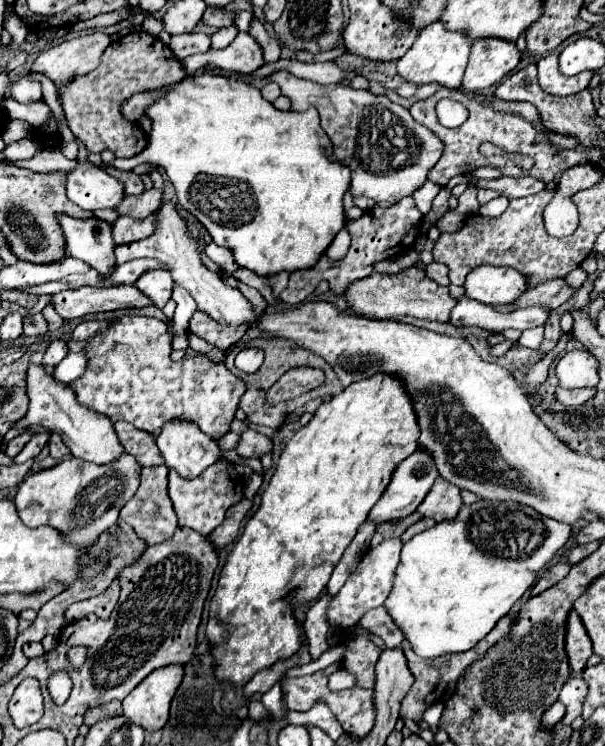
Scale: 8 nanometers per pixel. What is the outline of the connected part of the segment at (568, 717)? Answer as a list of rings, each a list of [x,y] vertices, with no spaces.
[[[580,676],[568,678],[568,682],[564,684],[564,688],[560,690],[560,696],[558,696],[558,702],[562,702],[566,706],[566,714],[564,714],[564,720],[560,724],[556,724],[554,730],[570,726],[582,714],[582,702],[584,702],[586,692],[588,692],[586,682]]]

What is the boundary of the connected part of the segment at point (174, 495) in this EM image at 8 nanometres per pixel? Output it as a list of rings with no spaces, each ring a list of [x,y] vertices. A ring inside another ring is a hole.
[[[218,460],[216,464],[208,466],[200,476],[192,478],[192,480],[184,480],[176,472],[170,470],[168,492],[170,492],[170,500],[174,504],[174,512],[178,516],[178,526],[188,526],[200,534],[214,532],[222,524],[226,510],[230,506],[234,506],[236,502],[240,502],[244,496],[242,480],[240,480],[234,464],[228,460]]]

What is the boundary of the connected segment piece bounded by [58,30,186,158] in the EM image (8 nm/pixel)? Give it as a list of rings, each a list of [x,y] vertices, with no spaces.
[[[138,30],[112,42],[102,56],[102,64],[96,70],[70,80],[68,86],[60,88],[58,96],[72,134],[82,140],[90,152],[100,154],[102,150],[112,150],[118,158],[132,158],[146,148],[148,136],[142,132],[138,122],[122,116],[122,102],[136,92],[176,84],[184,76],[186,72],[172,50],[166,48],[158,36]]]

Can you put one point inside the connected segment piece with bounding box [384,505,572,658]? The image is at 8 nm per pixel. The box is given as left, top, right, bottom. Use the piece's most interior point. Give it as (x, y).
(447, 595)

